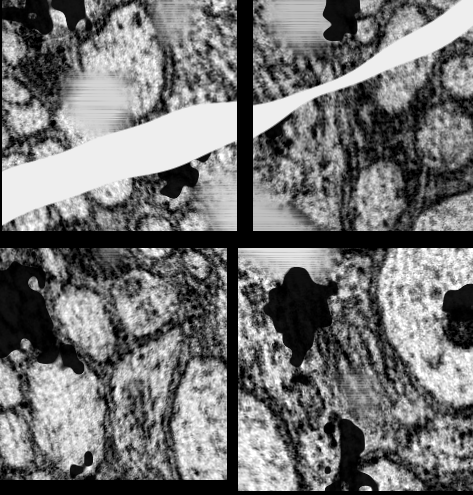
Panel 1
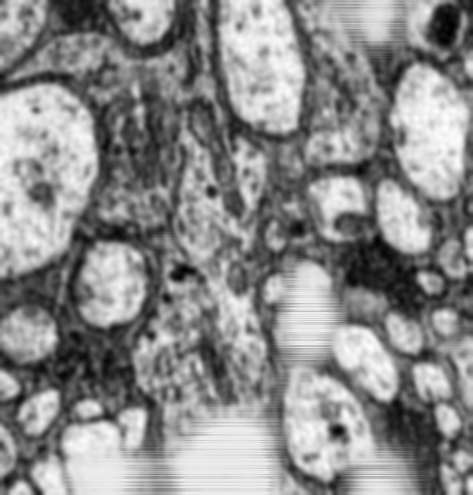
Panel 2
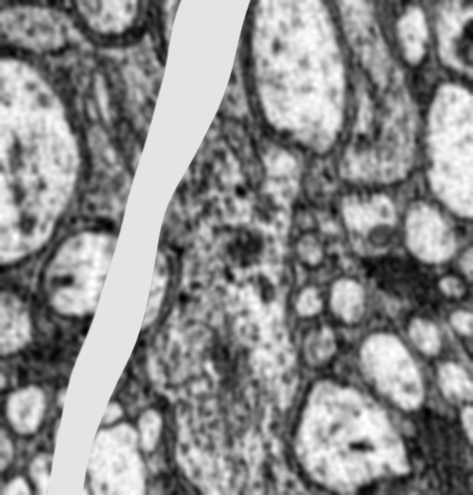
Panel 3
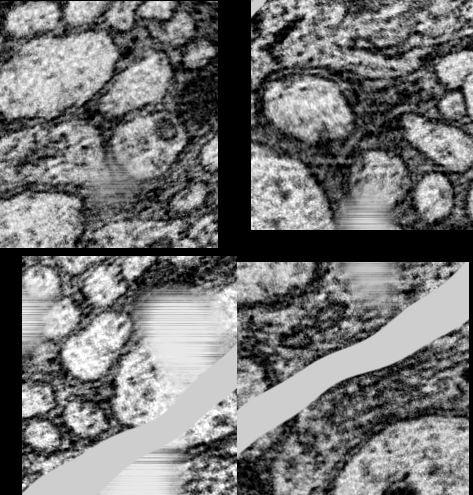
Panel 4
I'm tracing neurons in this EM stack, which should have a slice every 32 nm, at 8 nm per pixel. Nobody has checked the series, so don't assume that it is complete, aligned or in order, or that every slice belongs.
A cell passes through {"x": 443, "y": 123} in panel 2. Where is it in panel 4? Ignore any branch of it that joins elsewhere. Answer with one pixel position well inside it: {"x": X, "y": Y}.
{"x": 50, "y": 74}

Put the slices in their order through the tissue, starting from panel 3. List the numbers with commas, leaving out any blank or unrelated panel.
3, 2, 4, 1

